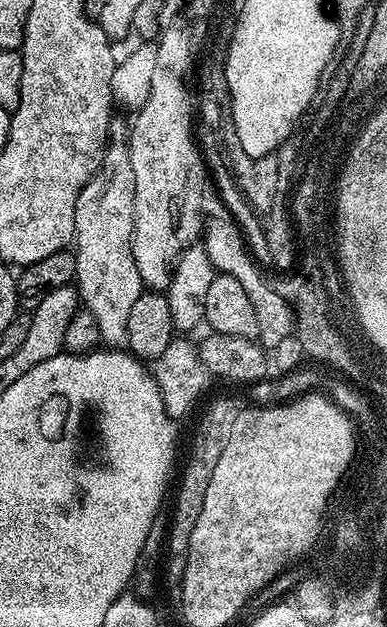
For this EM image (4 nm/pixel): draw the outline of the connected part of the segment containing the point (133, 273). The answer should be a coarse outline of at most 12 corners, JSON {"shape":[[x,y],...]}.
{"shape":[[129,123],[74,212],[74,285],[101,343],[127,347],[146,290],[132,255]]}

